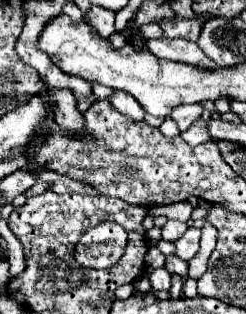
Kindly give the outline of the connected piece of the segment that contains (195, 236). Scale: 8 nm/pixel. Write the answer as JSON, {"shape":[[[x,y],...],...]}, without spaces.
{"shape":[[[188,227],[188,231],[174,243],[174,247],[176,247],[174,255],[178,255],[184,261],[190,261],[198,253],[198,247],[200,247],[200,229]]]}

